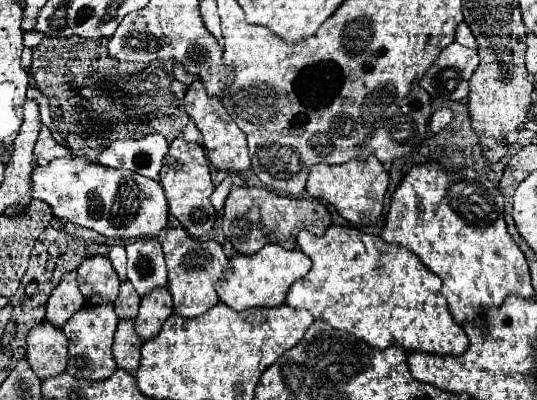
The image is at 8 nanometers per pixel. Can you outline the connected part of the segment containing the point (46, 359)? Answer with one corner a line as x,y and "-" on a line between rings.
44,322
32,328
26,336
26,360
32,372
40,378
52,378
62,374
68,364
68,340
64,332

